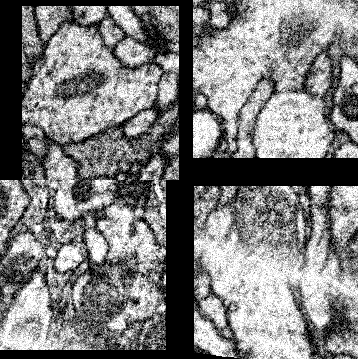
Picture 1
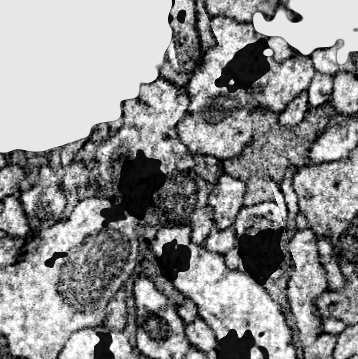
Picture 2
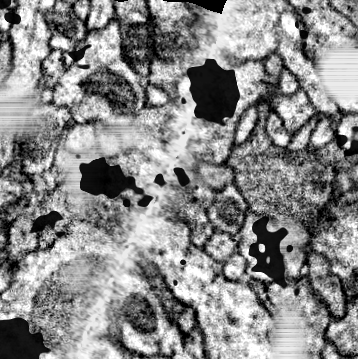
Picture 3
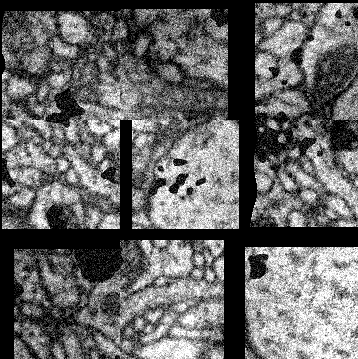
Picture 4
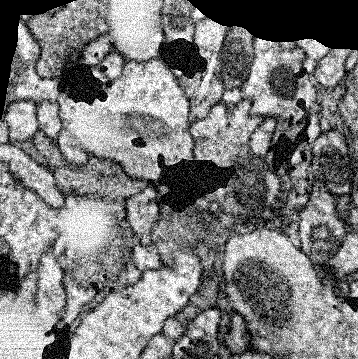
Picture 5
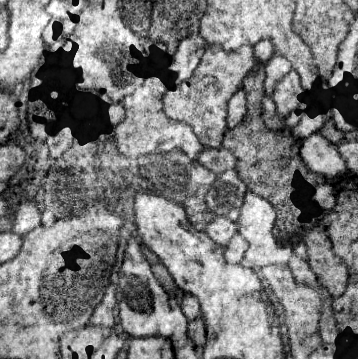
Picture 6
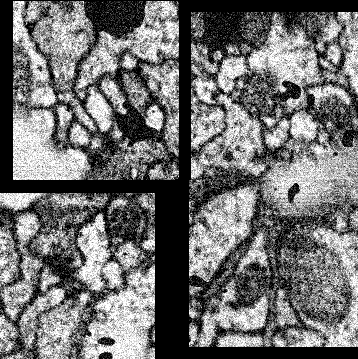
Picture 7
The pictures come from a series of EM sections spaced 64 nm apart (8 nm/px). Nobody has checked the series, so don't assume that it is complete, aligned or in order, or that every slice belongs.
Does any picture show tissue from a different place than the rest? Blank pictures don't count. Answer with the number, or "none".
4

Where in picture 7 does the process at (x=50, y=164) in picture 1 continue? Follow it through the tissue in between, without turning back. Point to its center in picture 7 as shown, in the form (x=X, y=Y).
(x=125, y=220)

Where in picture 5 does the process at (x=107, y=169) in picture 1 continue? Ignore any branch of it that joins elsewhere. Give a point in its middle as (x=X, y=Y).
(x=98, y=185)

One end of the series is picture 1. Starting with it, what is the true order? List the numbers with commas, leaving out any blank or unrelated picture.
1, 5, 2, 3, 6, 7

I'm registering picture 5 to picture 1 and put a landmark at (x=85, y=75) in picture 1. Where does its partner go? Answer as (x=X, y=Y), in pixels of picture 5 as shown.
(x=132, y=110)

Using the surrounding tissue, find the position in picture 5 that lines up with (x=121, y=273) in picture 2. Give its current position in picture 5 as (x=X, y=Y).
(x=240, y=300)

